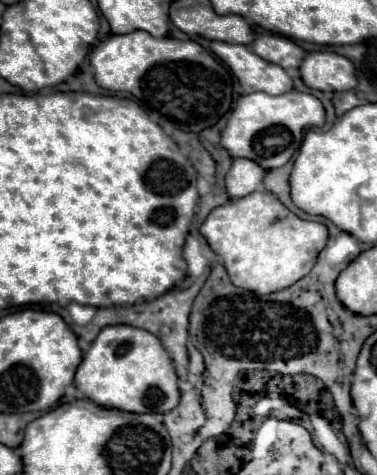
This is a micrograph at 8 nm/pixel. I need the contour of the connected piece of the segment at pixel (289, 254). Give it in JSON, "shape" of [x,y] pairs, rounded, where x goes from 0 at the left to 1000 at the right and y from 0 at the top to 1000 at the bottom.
{"shape":[[[679,402],[658,415],[610,419],[599,432],[573,436],[531,478],[531,491],[546,499],[557,524],[589,541],[610,592],[626,604],[674,613],[684,621],[716,621],[743,608],[780,600],[790,587],[812,583],[828,571],[828,554],[844,545],[844,533],[865,520],[870,482],[859,469],[844,465],[806,465],[790,461],[769,440],[759,440],[743,419],[716,402]]]}

